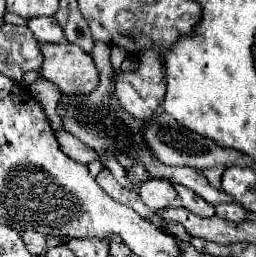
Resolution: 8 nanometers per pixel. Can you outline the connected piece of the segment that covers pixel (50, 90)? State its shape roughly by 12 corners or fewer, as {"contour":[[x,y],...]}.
{"contour":[[39,75],[29,91],[43,105],[51,127],[61,129],[61,119],[55,115],[59,101],[57,85]]}

